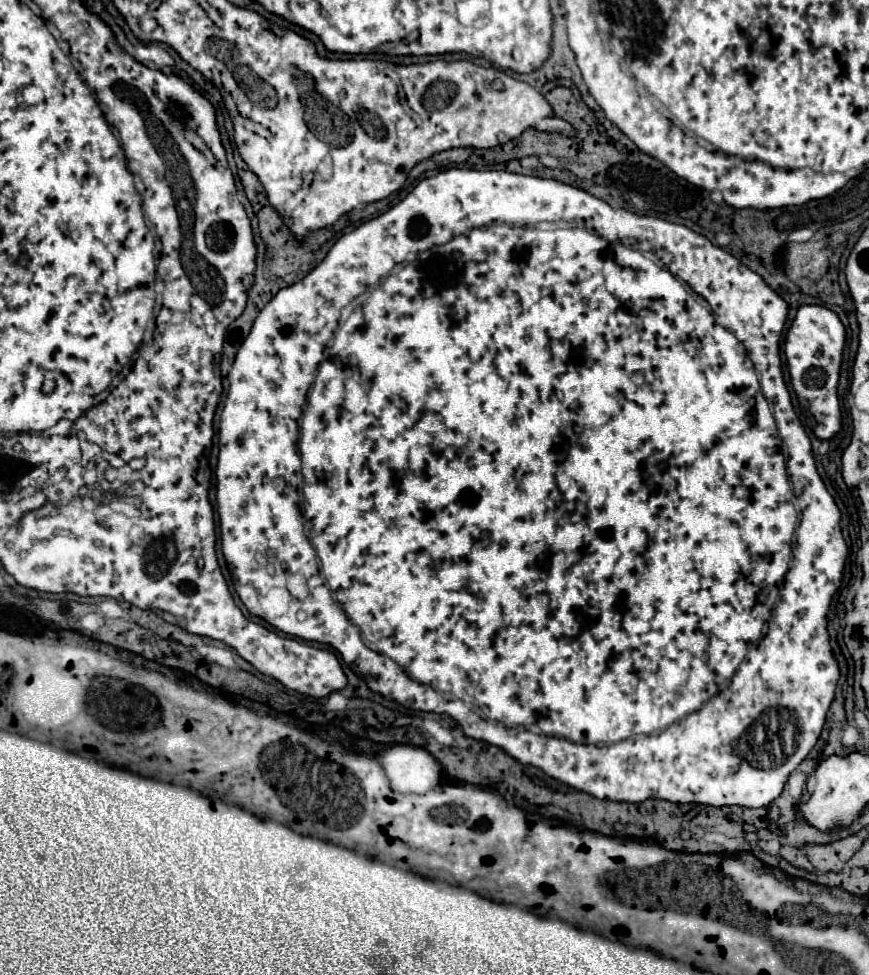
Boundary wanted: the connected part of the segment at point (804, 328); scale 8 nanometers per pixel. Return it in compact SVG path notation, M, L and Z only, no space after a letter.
M802 305L786 335L784 353L788 359L788 371L794 391L800 389L810 403L810 413L816 419L814 435L818 439L834 439L840 433L840 403L838 403L838 379L842 365L842 351L846 343L846 329L838 315L824 305Z

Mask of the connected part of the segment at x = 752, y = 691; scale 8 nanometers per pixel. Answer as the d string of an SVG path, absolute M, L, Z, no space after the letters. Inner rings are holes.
M446 169L434 177L422 179L414 187L414 191L410 195L406 195L406 199L402 199L396 207L382 213L380 217L374 217L374 219L362 223L352 233L342 235L336 241L336 245L330 249L326 259L306 279L298 281L296 285L292 285L288 289L280 289L276 293L276 297L258 313L250 335L246 337L246 341L242 343L242 347L236 353L236 361L234 361L232 371L228 375L230 389L228 389L226 403L224 403L224 409L220 415L220 431L218 431L220 451L216 465L216 508L218 508L218 517L220 517L222 553L224 553L238 597L242 599L242 603L246 605L246 609L252 615L262 617L272 627L276 627L288 635L300 637L304 641L332 645L342 655L346 665L354 665L352 669L366 681L366 685L374 693L380 693L382 697L388 697L408 709L448 713L454 721L458 721L462 725L462 729L468 737L496 745L496 747L504 749L512 759L516 759L524 765L532 765L536 769L542 769L548 777L558 779L558 781L562 781L578 791L584 791L588 795L594 795L598 799L630 801L630 803L642 803L646 799L666 799L666 801L676 801L676 803L704 803L704 805L714 805L714 807L724 807L724 805L768 807L782 793L788 775L804 761L804 757L816 745L820 731L824 727L824 721L826 721L826 713L828 713L830 703L834 699L834 691L836 691L836 685L840 679L840 667L832 655L826 615L828 615L828 609L832 603L832 595L842 585L844 563L848 557L848 547L846 547L846 541L844 541L842 529L840 529L840 509L836 507L832 495L826 491L826 487L816 471L810 439L792 409L790 393L788 393L784 377L782 377L782 367L780 367L782 365L782 361L780 361L782 333L774 333L774 331L784 329L786 317L788 317L788 303L776 291L772 291L758 273L754 273L752 269L742 265L736 257L732 257L724 249L712 245L704 235L698 235L684 225L668 223L664 219L650 217L650 215L636 215L628 209L614 211L606 201L596 199L582 189L570 187L566 183L558 183L554 179L528 177L528 175L508 173L508 171L476 171L476 169ZM540 221L554 221L554 223L566 221L566 223L574 223L576 227L566 227L566 229L538 229L538 227L534 227ZM646 251L652 251L664 263L664 267L658 267L650 259L646 261L646 257L642 255ZM352 303L354 303L354 313L348 317L348 321L342 327L338 327L340 311ZM780 437L788 445L786 465L784 455L780 453L780 445L783 445ZM299 575L307 581L309 588L305 600L299 598L299 589L297 589L299 588ZM442 693L452 693L458 701L448 703Z

